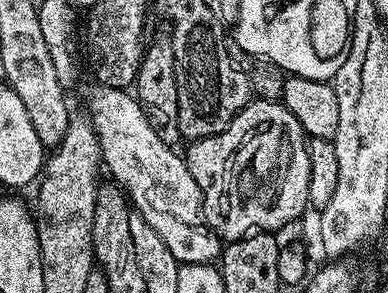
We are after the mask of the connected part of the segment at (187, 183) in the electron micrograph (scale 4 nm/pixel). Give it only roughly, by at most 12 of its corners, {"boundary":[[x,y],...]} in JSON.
{"boundary":[[99,83],[87,112],[108,175],[178,264],[213,264],[184,155],[136,95]]}

